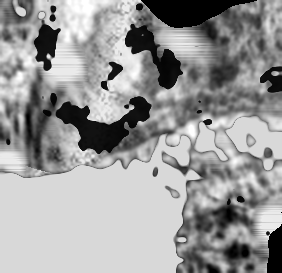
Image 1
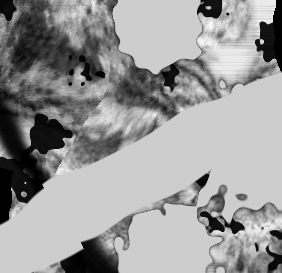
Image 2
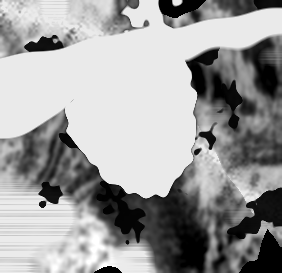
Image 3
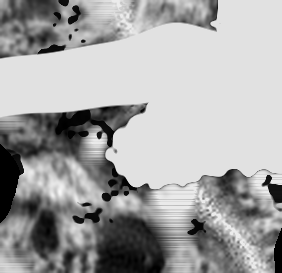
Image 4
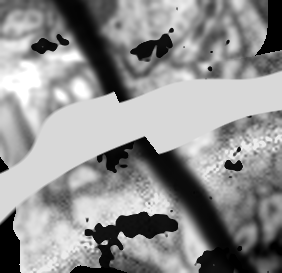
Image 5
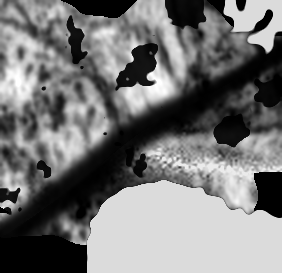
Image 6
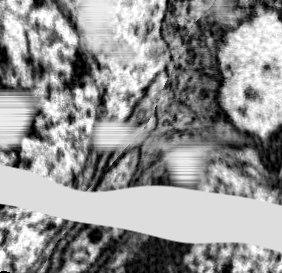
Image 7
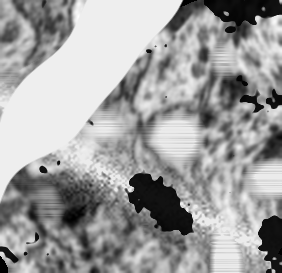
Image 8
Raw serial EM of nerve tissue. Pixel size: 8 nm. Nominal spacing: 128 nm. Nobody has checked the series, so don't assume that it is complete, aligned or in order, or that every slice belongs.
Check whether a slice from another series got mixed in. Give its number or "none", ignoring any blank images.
5

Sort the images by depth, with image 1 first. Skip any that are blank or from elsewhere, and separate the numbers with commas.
1, 2, 3, 4, 6, 7, 8

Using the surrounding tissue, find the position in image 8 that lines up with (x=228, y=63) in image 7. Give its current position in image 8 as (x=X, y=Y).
(x=1, y=60)

